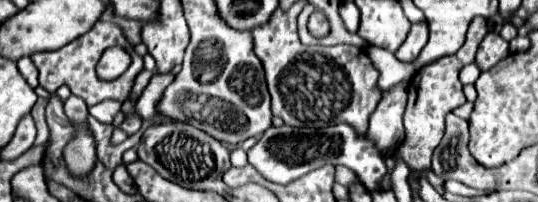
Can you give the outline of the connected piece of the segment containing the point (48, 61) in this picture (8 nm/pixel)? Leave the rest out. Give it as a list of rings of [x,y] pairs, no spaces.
[[[97,22],[87,34],[75,38],[67,46],[63,46],[59,50],[53,50],[53,52],[37,52],[37,54],[33,54],[31,60],[39,70],[39,86],[43,86],[49,92],[55,92],[59,86],[67,84],[75,96],[79,96],[79,98],[83,98],[87,102],[87,106],[95,106],[95,104],[99,104],[103,100],[109,100],[109,98],[123,102],[129,96],[129,90],[133,86],[135,76],[143,68],[143,58],[139,54],[135,54],[133,50],[127,50],[131,54],[131,66],[127,68],[127,72],[121,74],[117,80],[111,80],[111,82],[101,80],[95,74],[95,66],[97,66],[101,54],[111,46],[129,48],[129,42],[125,40],[125,36],[123,36],[123,32],[121,32],[121,28],[117,24],[113,24],[113,22]]]

